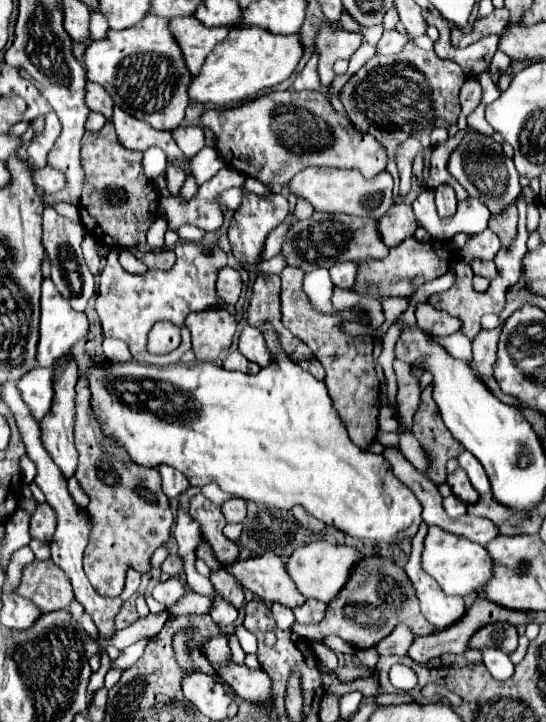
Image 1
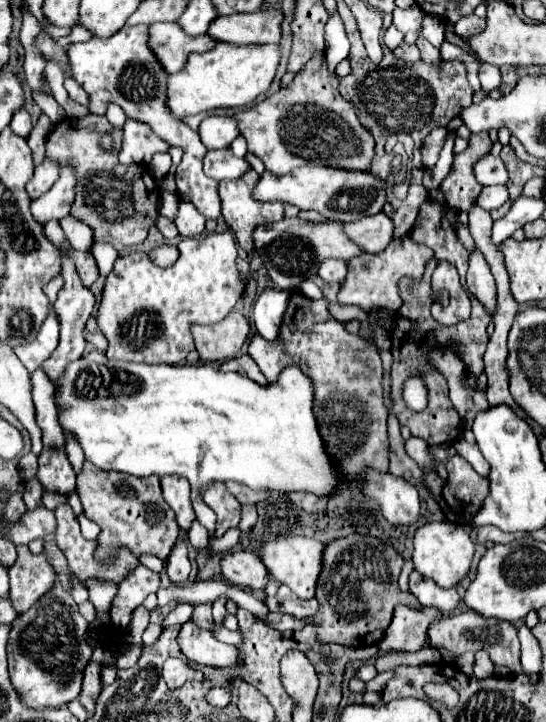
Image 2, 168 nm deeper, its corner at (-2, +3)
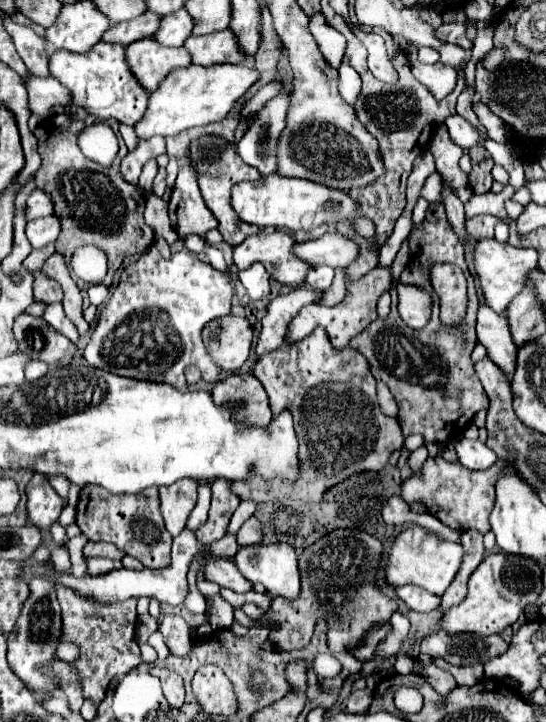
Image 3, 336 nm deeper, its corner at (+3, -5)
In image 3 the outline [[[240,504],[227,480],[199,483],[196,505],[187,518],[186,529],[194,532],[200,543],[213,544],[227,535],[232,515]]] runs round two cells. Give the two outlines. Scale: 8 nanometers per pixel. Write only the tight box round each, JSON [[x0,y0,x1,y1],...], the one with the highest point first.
[[195,479,241,545],[187,483,211,533]]

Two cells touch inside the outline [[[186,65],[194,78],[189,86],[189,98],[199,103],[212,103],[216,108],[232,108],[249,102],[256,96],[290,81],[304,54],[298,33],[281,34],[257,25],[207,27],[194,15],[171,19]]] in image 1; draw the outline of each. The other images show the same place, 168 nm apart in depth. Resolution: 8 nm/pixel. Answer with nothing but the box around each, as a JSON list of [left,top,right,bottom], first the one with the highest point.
[[170,15,230,76],[189,25,304,108]]

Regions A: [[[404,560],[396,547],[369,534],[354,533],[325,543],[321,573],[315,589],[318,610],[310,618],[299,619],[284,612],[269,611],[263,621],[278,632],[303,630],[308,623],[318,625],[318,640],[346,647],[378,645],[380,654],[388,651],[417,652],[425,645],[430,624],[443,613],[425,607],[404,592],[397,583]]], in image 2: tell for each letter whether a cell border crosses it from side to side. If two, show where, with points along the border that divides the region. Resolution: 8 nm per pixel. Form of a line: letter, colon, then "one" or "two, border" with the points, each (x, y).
A: two, border (420, 606), (413, 608), (399, 603), (393, 609), (391, 623), (378, 644)

